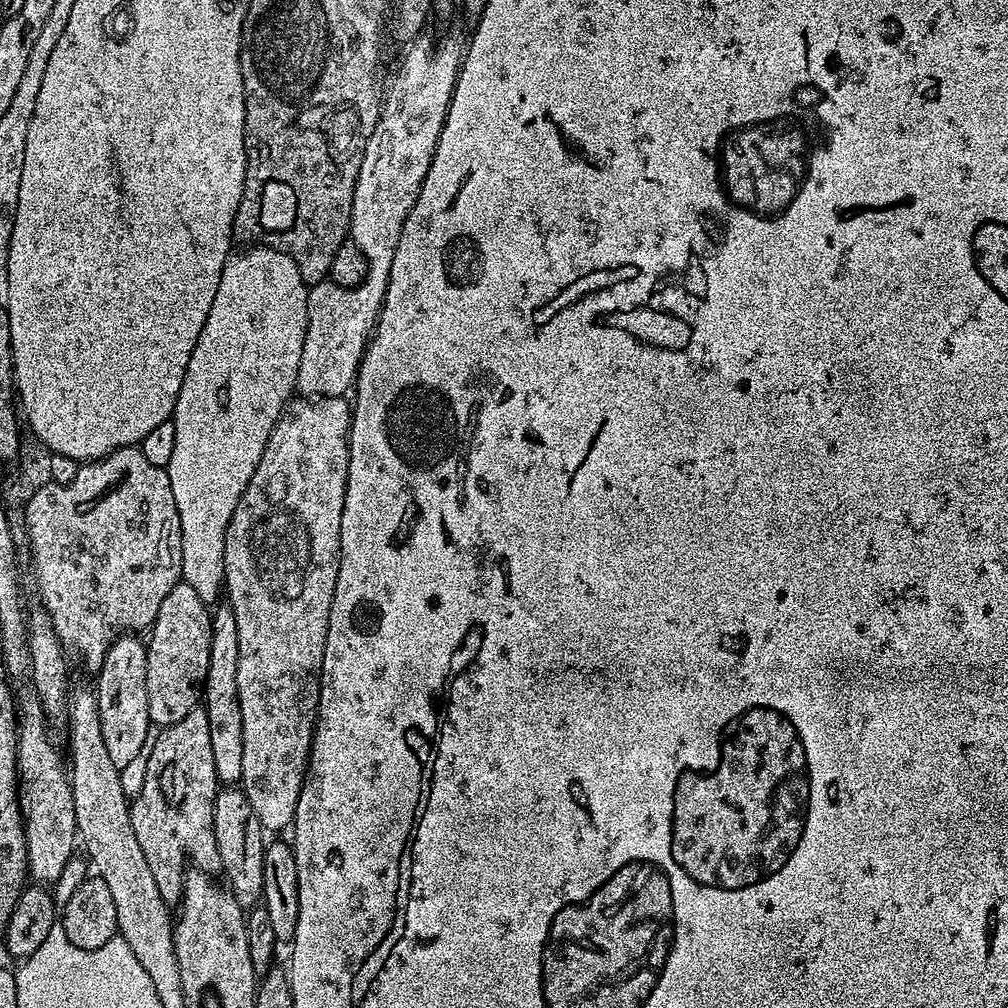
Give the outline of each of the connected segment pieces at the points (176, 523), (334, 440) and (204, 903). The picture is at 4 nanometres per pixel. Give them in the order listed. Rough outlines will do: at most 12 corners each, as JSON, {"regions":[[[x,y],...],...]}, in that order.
{"regions":[[[139,447],[24,505],[39,603],[99,672],[182,580]],[[289,399],[226,526],[242,778],[293,827],[352,406]],[[184,874],[172,926],[182,994],[250,992],[246,910]]]}

